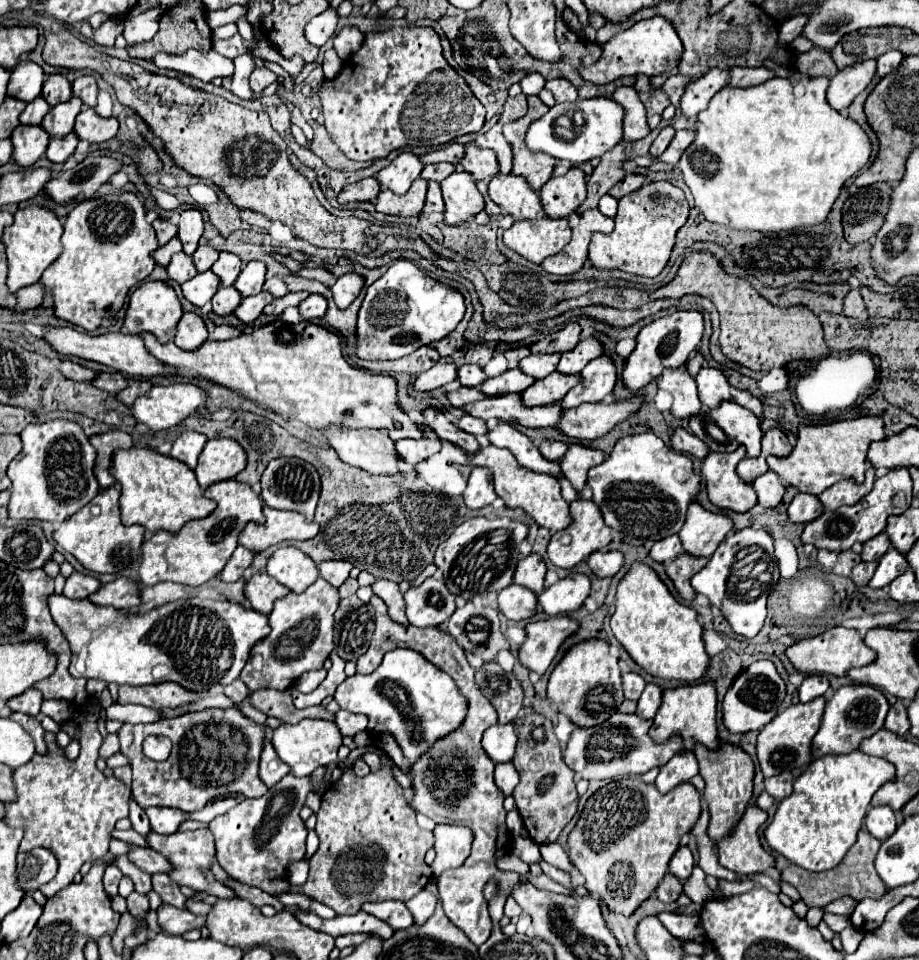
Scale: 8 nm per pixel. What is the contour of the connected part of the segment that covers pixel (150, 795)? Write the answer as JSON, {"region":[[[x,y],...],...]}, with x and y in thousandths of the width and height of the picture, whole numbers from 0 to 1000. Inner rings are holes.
{"region":[[[227,738],[164,754],[134,754],[129,760],[129,771],[132,785],[143,792],[145,831],[153,842],[186,840],[199,846],[212,846],[232,831],[243,831],[249,827],[280,831],[293,823],[280,806],[288,758],[269,750],[258,738]],[[162,765],[182,767],[188,773],[184,792],[169,794],[156,785],[153,777]]]}

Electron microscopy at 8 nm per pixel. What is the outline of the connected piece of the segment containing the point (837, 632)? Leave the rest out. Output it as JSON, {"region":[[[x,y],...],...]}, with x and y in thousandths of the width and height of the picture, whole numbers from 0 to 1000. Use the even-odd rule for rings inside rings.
{"region":[[[909,652],[909,654],[902,654],[887,665],[878,665],[878,667],[872,667],[872,669],[859,673],[856,685],[861,688],[861,692],[869,700],[876,700],[876,702],[919,704],[926,696],[948,692],[952,688],[952,679],[948,675],[943,675],[943,671],[939,671],[939,665],[930,656]]]}

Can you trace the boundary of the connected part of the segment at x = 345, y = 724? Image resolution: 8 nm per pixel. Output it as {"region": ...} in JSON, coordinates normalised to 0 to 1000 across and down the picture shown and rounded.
{"region":[[[369,740],[365,754],[367,754],[367,758],[369,758],[369,763],[373,767],[382,767],[384,769],[391,760],[395,763],[399,758],[399,748],[393,746],[393,744],[382,744],[378,740]]]}

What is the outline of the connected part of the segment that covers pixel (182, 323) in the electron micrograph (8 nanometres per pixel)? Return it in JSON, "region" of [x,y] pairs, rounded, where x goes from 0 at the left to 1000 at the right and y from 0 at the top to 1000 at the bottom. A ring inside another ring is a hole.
{"region":[[[201,325],[199,331],[193,338],[193,350],[190,350],[190,358],[203,367],[210,367],[212,363],[217,363],[223,354],[227,352],[225,342],[219,333],[219,329],[210,327],[210,325]]]}

